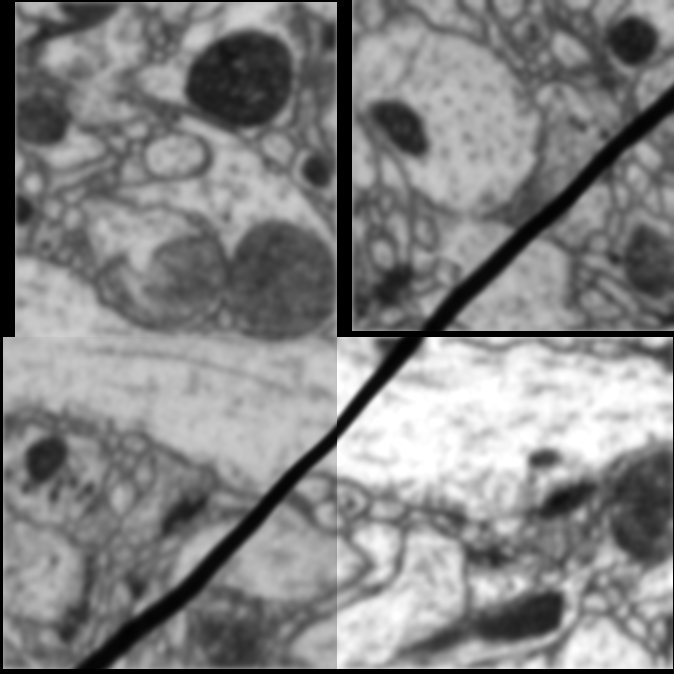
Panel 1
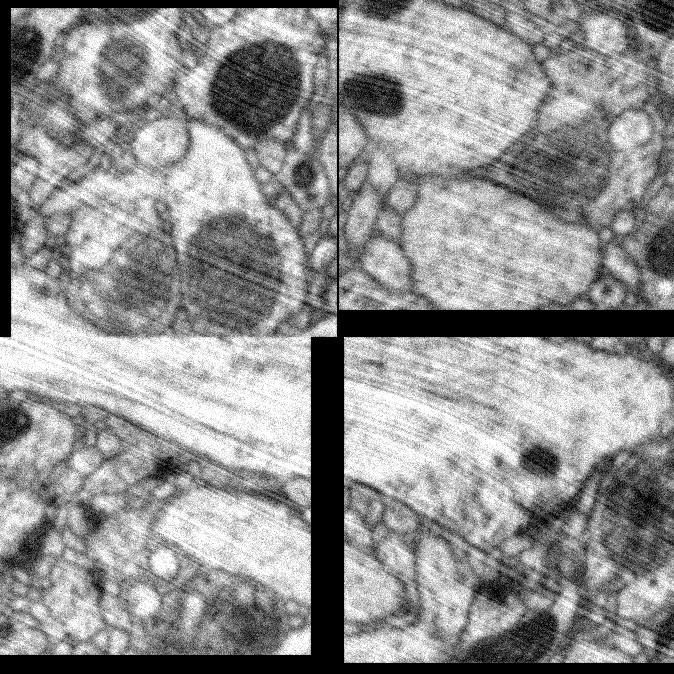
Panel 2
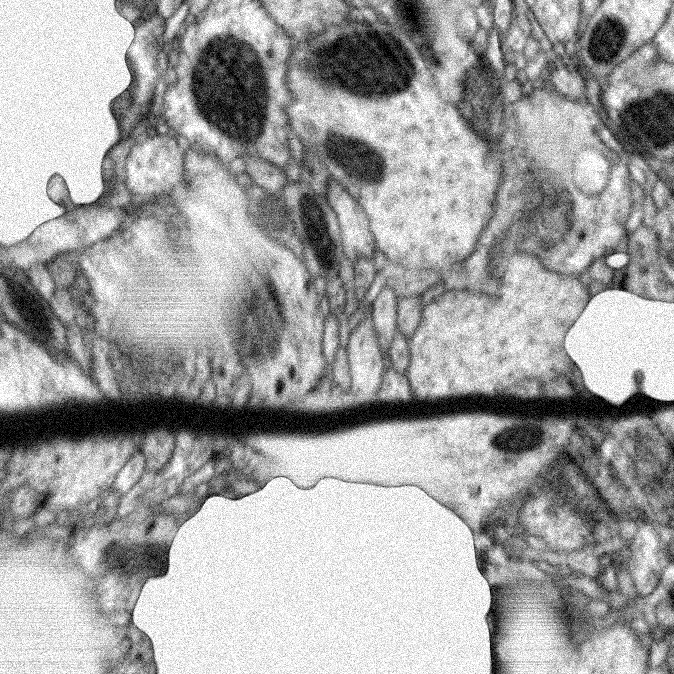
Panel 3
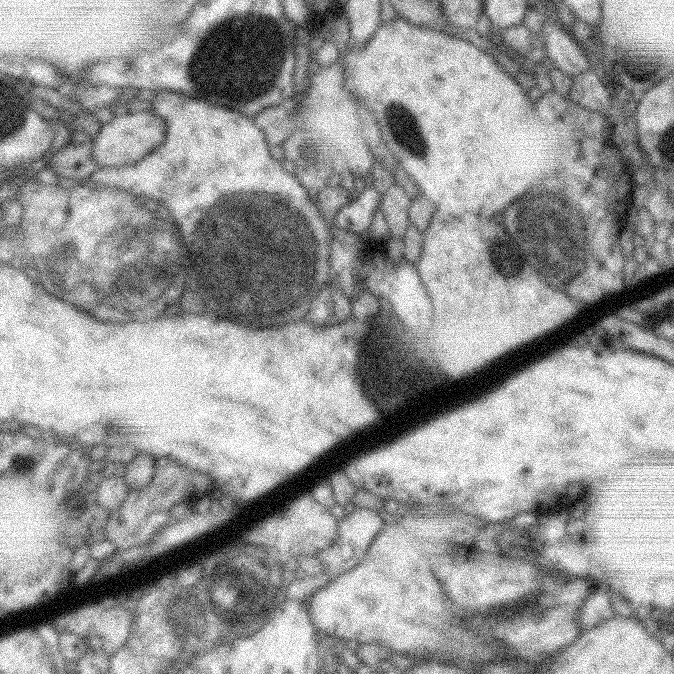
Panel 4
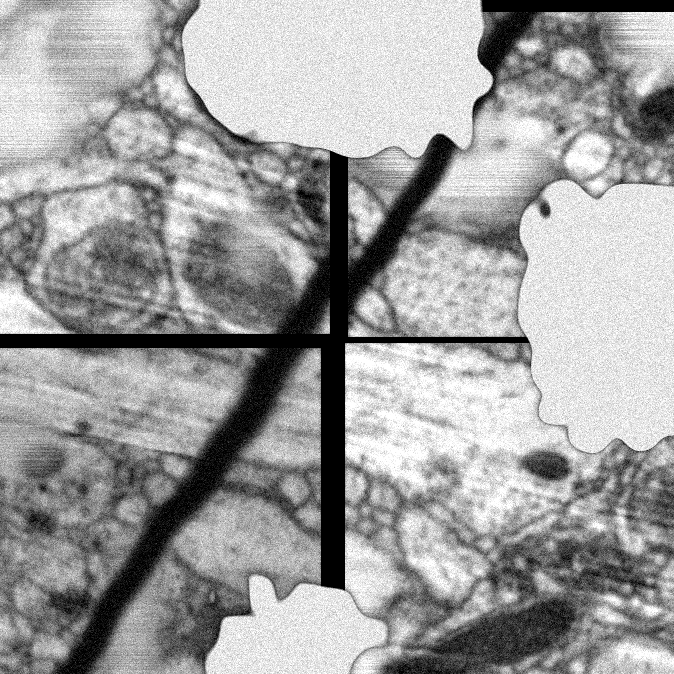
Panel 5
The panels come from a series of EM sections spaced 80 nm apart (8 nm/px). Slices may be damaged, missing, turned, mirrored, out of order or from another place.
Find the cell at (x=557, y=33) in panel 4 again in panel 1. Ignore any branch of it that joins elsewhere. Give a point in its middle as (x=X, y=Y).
(x=565, y=47)

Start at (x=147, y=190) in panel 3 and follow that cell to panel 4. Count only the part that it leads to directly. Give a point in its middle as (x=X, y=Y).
(x=127, y=140)

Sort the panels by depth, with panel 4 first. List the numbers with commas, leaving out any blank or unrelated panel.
4, 1, 2, 5, 3

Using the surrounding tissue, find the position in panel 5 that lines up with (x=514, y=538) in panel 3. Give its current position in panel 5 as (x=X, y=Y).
(x=541, y=562)

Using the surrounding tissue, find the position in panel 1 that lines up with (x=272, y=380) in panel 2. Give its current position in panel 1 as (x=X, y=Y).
(x=331, y=406)

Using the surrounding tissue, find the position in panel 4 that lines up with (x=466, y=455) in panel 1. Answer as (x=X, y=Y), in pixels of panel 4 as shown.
(x=434, y=452)

